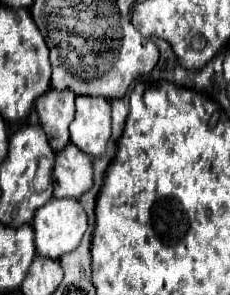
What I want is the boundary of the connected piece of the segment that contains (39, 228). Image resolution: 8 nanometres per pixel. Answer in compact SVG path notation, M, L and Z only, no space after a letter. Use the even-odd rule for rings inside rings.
M53 198L35 212L33 230L37 254L61 258L79 246L87 230L87 214L79 200Z

